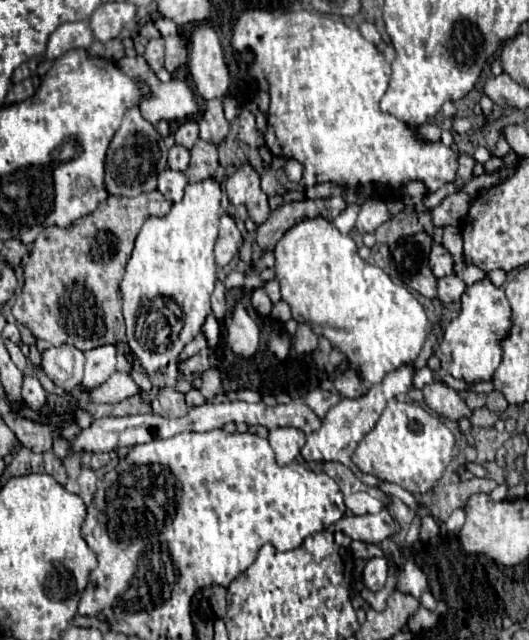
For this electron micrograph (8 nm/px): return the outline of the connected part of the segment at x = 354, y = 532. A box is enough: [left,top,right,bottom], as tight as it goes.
[332,508,400,544]

